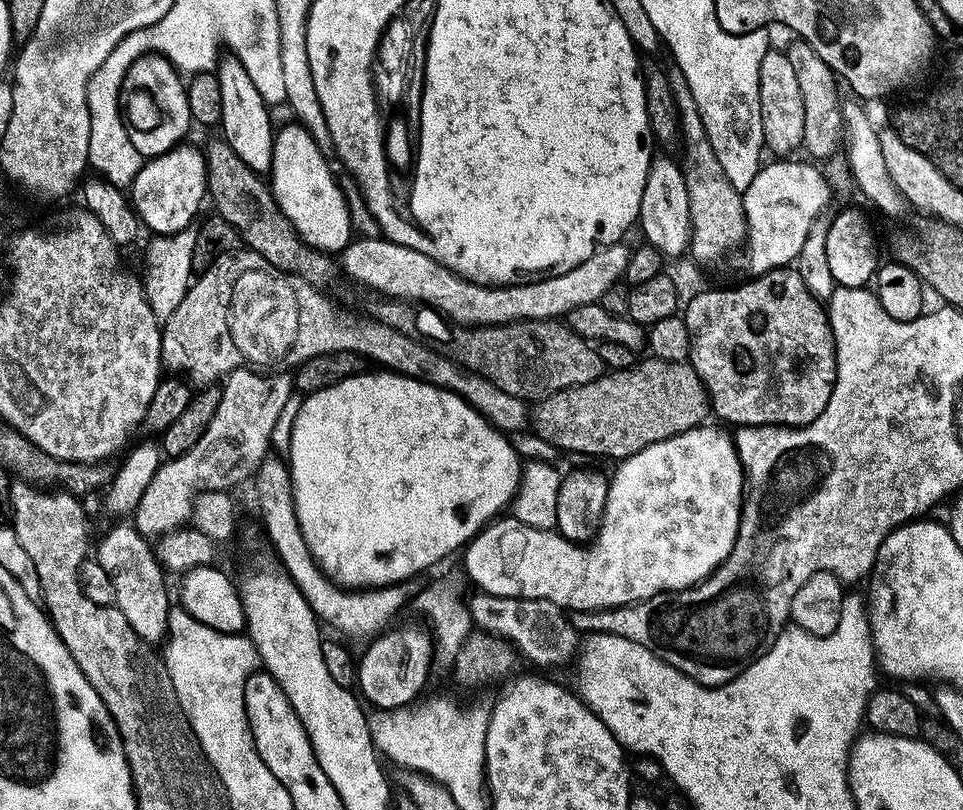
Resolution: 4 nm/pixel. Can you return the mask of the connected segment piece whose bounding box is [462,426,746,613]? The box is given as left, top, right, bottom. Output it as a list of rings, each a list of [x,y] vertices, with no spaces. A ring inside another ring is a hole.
[[[705,426],[695,428],[678,438],[670,438],[666,442],[658,442],[642,454],[634,454],[634,458],[623,461],[620,468],[610,480],[610,494],[606,502],[606,514],[600,527],[599,534],[591,546],[581,546],[561,536],[559,531],[547,528],[531,528],[514,518],[500,518],[488,525],[471,544],[468,545],[463,562],[471,583],[481,593],[494,595],[506,599],[546,599],[554,602],[558,607],[573,612],[608,612],[612,608],[630,608],[634,604],[641,604],[655,596],[665,596],[667,592],[685,592],[688,588],[697,588],[699,584],[717,572],[730,558],[732,551],[736,549],[736,543],[740,537],[740,523],[744,520],[744,505],[746,503],[746,473],[744,463],[740,460],[740,451],[736,448],[735,439],[727,436],[720,428]]]

